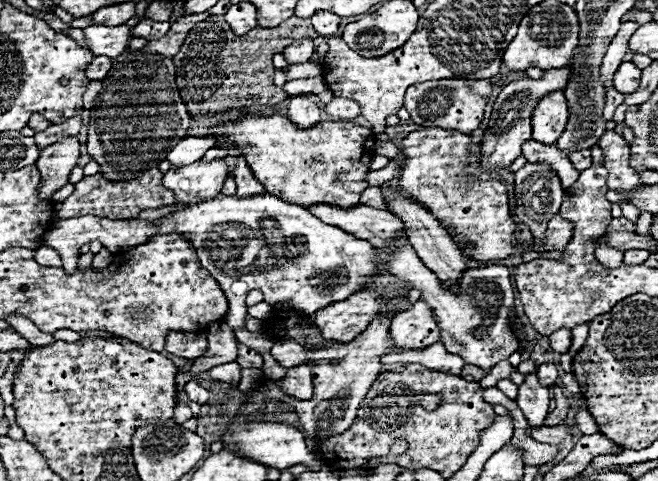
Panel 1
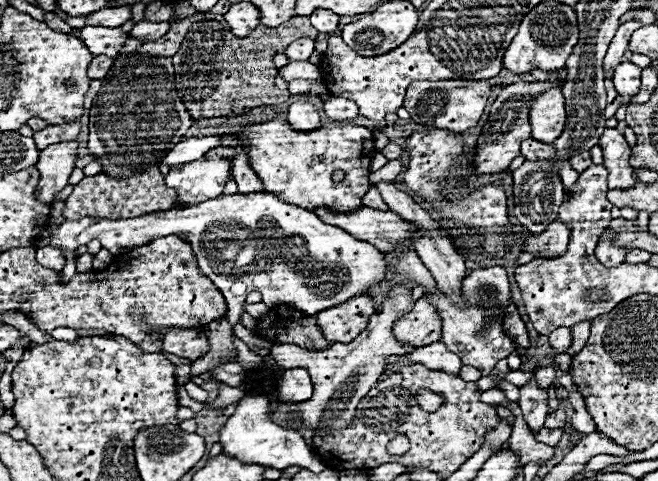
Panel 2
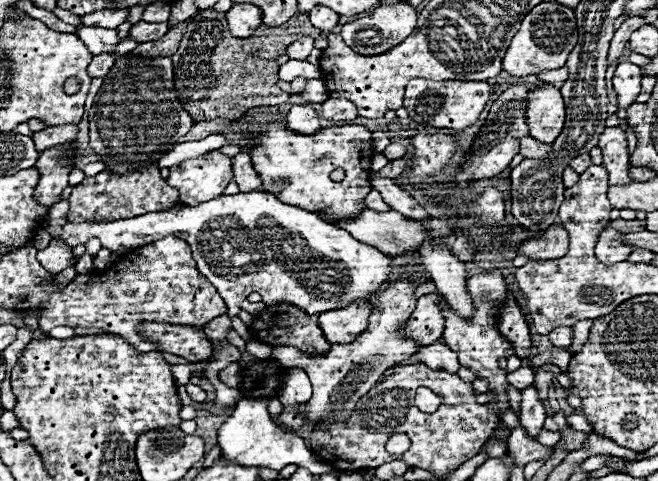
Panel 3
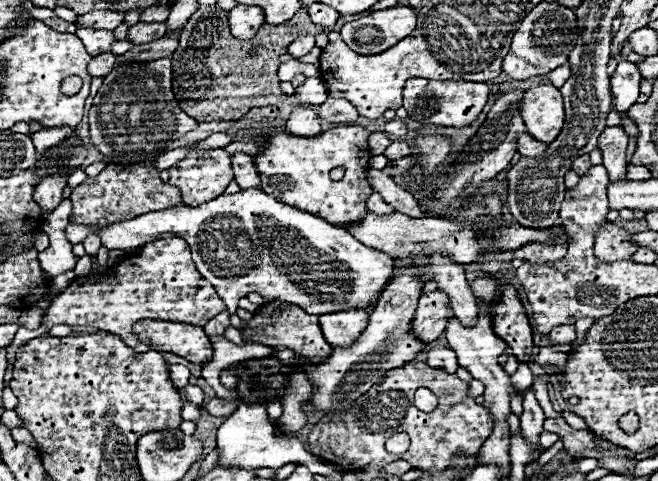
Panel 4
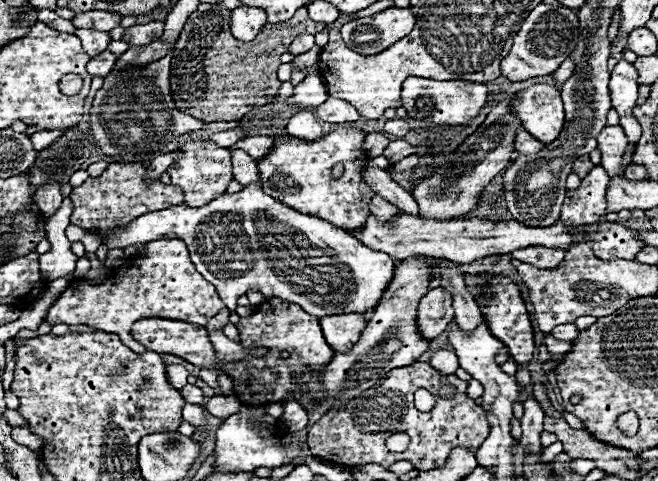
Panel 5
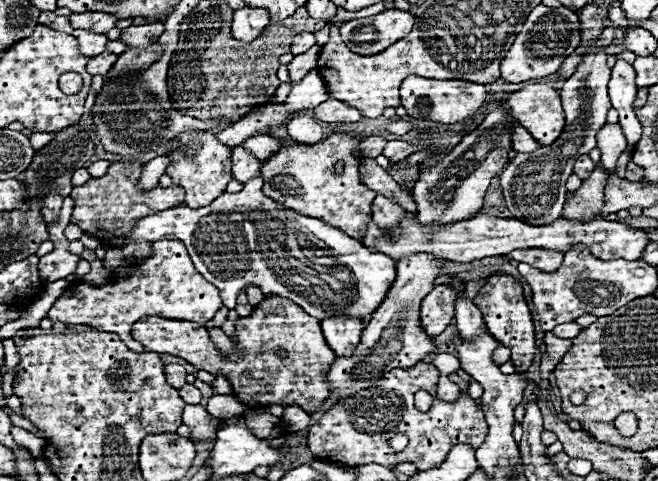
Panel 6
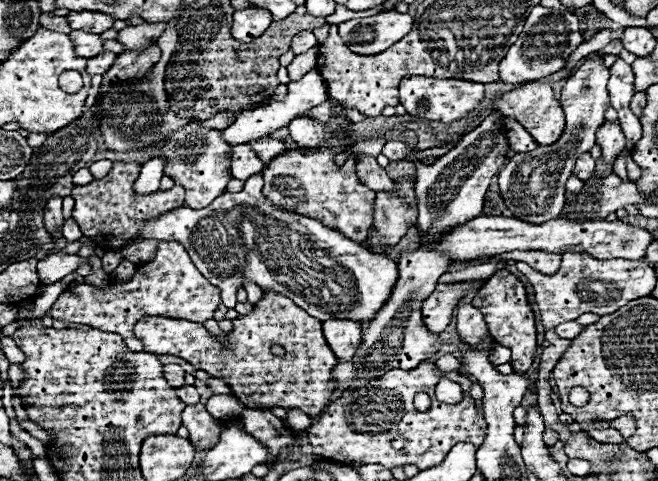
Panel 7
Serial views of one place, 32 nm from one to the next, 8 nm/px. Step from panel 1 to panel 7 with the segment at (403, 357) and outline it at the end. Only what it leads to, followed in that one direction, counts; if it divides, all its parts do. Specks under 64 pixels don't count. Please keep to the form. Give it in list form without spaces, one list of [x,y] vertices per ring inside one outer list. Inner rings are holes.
[[[446,354],[446,356],[436,358],[436,360],[434,360],[434,364],[436,364],[442,372],[452,372],[452,370],[456,370],[456,368],[460,366],[460,362],[458,362],[452,354]]]

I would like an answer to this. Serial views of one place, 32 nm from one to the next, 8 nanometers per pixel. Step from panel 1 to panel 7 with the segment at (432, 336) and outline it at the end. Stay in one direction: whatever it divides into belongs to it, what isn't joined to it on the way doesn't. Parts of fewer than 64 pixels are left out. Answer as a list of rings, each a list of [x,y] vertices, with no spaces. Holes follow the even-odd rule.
[[[472,280],[472,282],[454,282],[454,284],[438,284],[436,290],[430,294],[428,300],[424,300],[422,316],[424,324],[430,332],[440,334],[454,314],[456,304],[470,292],[484,284],[486,280]]]

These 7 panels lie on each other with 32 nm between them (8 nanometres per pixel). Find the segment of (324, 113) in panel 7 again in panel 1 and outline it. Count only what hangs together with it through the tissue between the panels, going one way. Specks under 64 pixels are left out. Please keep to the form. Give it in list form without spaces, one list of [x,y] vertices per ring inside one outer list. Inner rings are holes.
[[[332,98],[326,104],[326,114],[330,120],[352,120],[360,114],[360,106],[348,98]]]

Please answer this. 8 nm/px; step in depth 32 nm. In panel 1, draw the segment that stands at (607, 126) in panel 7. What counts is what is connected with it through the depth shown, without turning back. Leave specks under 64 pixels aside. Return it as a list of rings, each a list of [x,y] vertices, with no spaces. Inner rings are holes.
[[[606,130],[598,146],[604,152],[604,168],[608,168],[608,180],[640,180],[638,172],[628,164],[630,146],[616,130]]]

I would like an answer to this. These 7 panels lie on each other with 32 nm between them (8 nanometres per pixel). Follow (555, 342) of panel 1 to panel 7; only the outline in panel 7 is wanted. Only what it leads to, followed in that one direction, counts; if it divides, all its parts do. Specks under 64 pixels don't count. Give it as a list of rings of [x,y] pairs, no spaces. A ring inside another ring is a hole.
[[[570,320],[570,322],[564,322],[564,324],[556,326],[556,334],[560,338],[566,338],[566,340],[574,340],[582,330],[584,330],[584,326],[578,324],[576,320]]]

